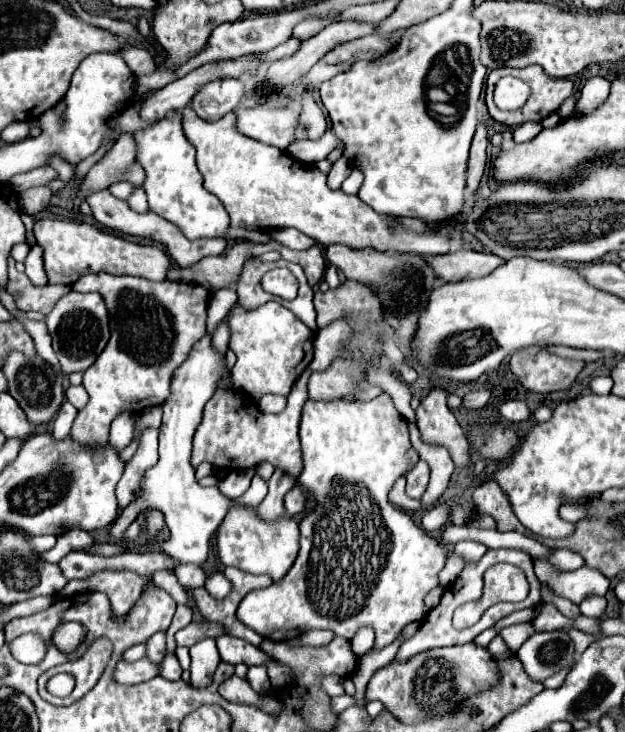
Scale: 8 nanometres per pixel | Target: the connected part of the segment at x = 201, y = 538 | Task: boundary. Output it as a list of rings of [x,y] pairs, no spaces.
[[[205,334],[195,348],[191,350],[191,356],[177,368],[173,382],[171,382],[171,396],[163,404],[163,422],[159,428],[159,462],[145,470],[141,482],[139,482],[139,494],[137,498],[123,510],[123,514],[113,522],[111,536],[121,540],[121,534],[127,530],[127,526],[147,508],[157,508],[165,514],[165,522],[171,530],[171,538],[158,541],[162,552],[175,558],[177,564],[195,564],[203,566],[209,556],[209,540],[217,526],[221,524],[223,516],[227,514],[227,508],[231,502],[239,502],[245,506],[259,506],[261,500],[267,494],[267,484],[261,476],[252,478],[249,490],[239,500],[229,500],[219,494],[217,488],[203,488],[195,480],[195,470],[189,464],[191,458],[191,438],[195,434],[195,428],[201,422],[201,412],[207,400],[215,392],[215,384],[225,374],[225,358],[221,358],[211,348],[211,338]]]

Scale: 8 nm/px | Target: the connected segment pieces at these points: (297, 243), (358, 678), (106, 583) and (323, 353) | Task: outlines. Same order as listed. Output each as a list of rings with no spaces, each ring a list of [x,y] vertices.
[[[275,228],[269,232],[271,240],[291,248],[291,250],[307,250],[315,244],[315,240],[311,240],[309,236],[303,236],[303,232],[295,230],[295,228]]]
[[[395,640],[395,642],[389,644],[387,648],[381,648],[381,650],[373,650],[373,648],[371,648],[367,654],[363,654],[363,656],[359,658],[357,668],[355,668],[353,676],[351,676],[351,680],[355,682],[355,688],[357,688],[357,692],[355,692],[355,706],[357,706],[357,708],[365,708],[367,682],[371,680],[371,676],[373,676],[379,668],[383,668],[383,666],[387,666],[387,664],[393,662],[399,646],[401,646],[401,640]]]
[[[103,570],[83,580],[69,580],[59,596],[73,596],[83,592],[105,592],[111,600],[117,616],[125,614],[141,596],[143,588],[151,582],[151,576],[139,576],[131,570]]]
[[[341,320],[319,330],[315,336],[315,342],[313,342],[313,362],[309,364],[309,368],[313,372],[325,370],[331,364],[331,360],[339,354],[339,350],[343,348],[349,334],[351,334],[349,326]]]

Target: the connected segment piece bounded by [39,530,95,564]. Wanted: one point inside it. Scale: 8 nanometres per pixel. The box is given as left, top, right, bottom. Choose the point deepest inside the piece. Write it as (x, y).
(75, 540)

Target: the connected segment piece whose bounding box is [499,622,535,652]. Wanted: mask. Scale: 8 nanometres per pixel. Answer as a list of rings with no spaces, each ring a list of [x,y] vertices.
[[[525,622],[525,624],[515,624],[515,626],[503,628],[503,630],[499,632],[499,636],[505,640],[505,644],[507,644],[513,652],[517,652],[517,648],[519,648],[533,632],[535,632],[533,626],[531,626],[529,622]]]

